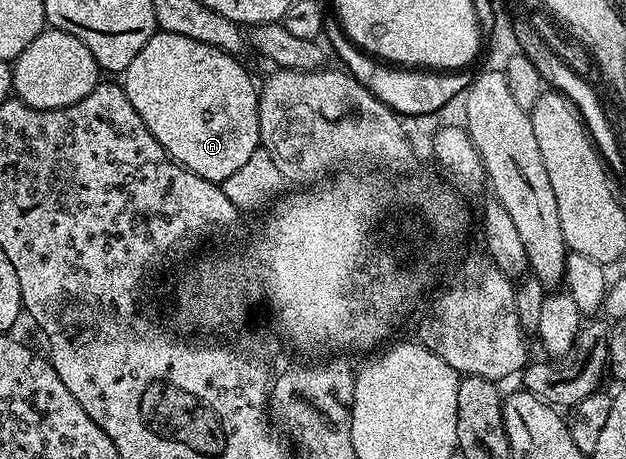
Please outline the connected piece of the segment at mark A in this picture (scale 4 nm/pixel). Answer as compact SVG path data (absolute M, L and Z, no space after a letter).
M158 30L146 46L134 54L134 62L130 62L122 74L126 98L130 98L134 110L138 110L142 122L146 122L146 130L158 138L170 159L202 178L217 182L241 169L249 161L250 154L260 146L258 84L236 60L239 59L233 53L218 50L206 42L194 42L194 38L186 38L186 34Z

